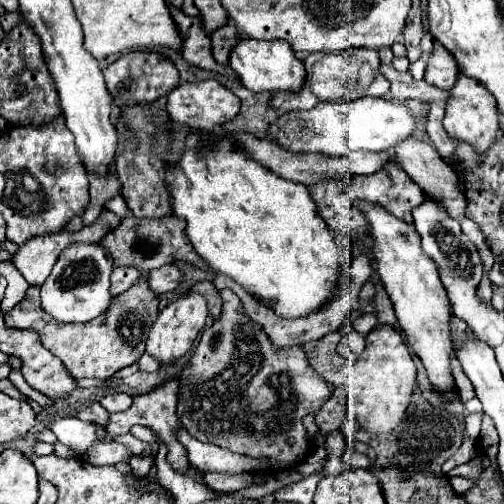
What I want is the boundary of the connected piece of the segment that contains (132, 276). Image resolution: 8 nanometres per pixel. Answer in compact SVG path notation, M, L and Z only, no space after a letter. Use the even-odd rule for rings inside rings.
M127 266L127 268L115 268L115 272L111 276L111 294L115 294L115 296L123 294L133 284L137 284L141 276L143 276L143 272L137 270L137 268L131 268L131 266Z

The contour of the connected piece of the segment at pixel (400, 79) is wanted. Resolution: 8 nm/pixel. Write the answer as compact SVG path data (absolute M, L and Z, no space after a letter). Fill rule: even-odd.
M391 64L389 66L379 66L379 72L391 82L391 90L389 90L389 96L393 100L411 100L411 98L417 98L417 100L423 100L423 102L431 102L435 100L437 104L443 104L447 100L447 92L445 90L439 90L435 86L429 86L425 80L417 82L413 80L413 76L409 72L399 72L395 70Z

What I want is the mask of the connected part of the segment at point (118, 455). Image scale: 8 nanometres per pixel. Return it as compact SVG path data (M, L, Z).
M98 440L91 450L87 450L85 458L93 466L105 466L105 464L117 464L119 460L129 460L131 454L133 452L120 443Z

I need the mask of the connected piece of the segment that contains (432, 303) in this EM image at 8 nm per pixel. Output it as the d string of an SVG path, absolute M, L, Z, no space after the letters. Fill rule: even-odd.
M361 204L361 212L371 224L371 250L375 256L375 270L395 306L395 314L405 332L407 344L421 358L433 390L441 396L447 396L455 390L455 380L451 372L451 356L455 354L455 346L449 328L451 304L439 280L437 266L421 250L421 240L413 226L393 214L387 214L381 206L375 204Z

